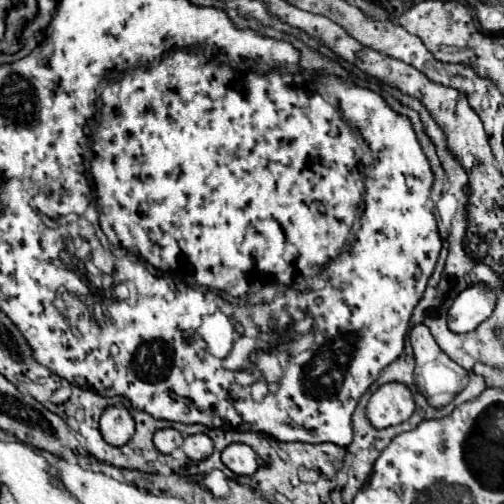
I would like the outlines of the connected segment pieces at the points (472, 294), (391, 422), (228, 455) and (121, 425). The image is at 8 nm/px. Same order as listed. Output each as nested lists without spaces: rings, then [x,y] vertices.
[[[475,284],[463,290],[451,310],[449,310],[449,330],[455,334],[465,334],[475,330],[485,318],[491,316],[495,308],[495,296],[483,288],[483,284]]]
[[[391,382],[379,386],[373,392],[365,408],[365,416],[373,424],[373,428],[381,430],[405,422],[413,414],[413,410],[415,410],[415,402],[407,386],[399,382]]]
[[[229,444],[229,446],[221,452],[221,460],[223,460],[223,464],[225,464],[231,472],[235,472],[237,476],[255,474],[255,470],[259,468],[257,456],[255,456],[253,448],[249,448],[247,444]]]
[[[109,406],[101,416],[101,434],[103,440],[111,446],[123,446],[131,440],[135,432],[135,422],[123,406]]]

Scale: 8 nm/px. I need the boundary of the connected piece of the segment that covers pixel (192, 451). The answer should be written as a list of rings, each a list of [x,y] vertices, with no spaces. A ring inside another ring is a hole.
[[[195,434],[195,436],[185,436],[181,450],[187,454],[187,458],[199,462],[199,460],[205,460],[205,458],[211,456],[213,444],[211,444],[211,438],[209,436]]]

